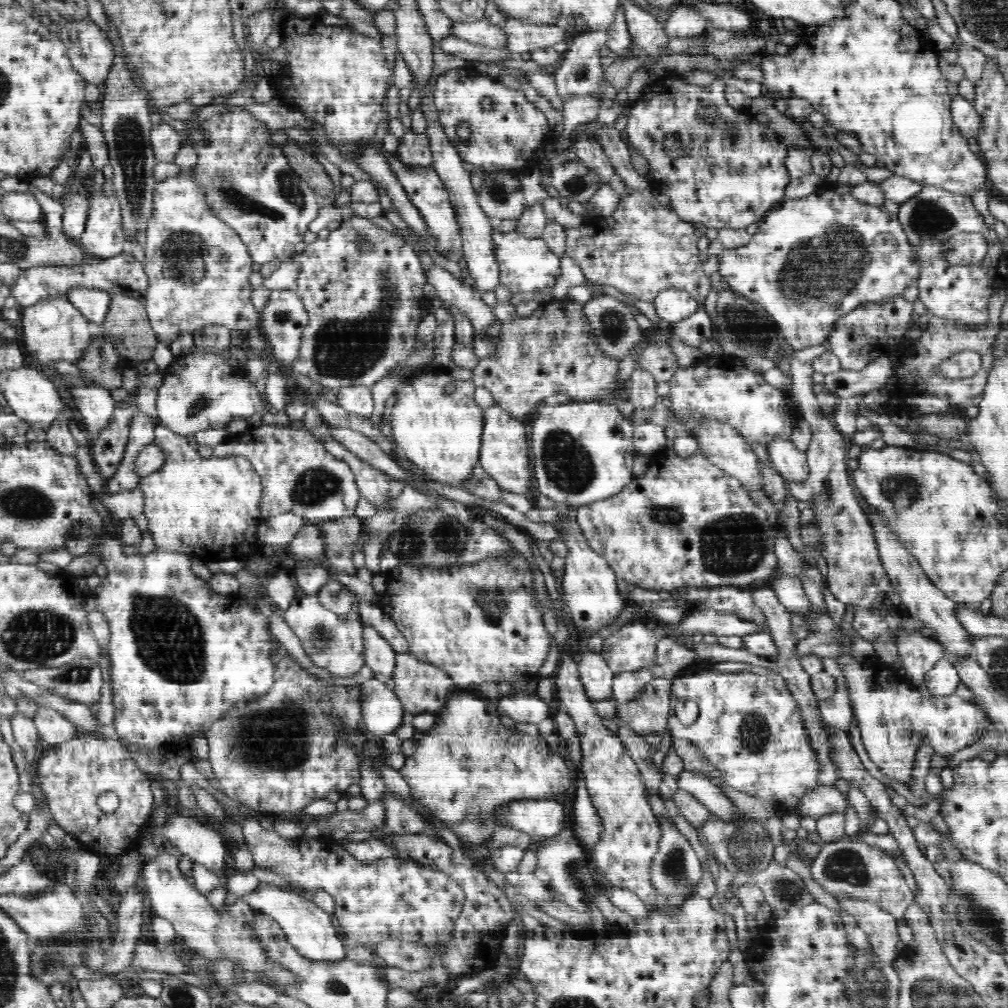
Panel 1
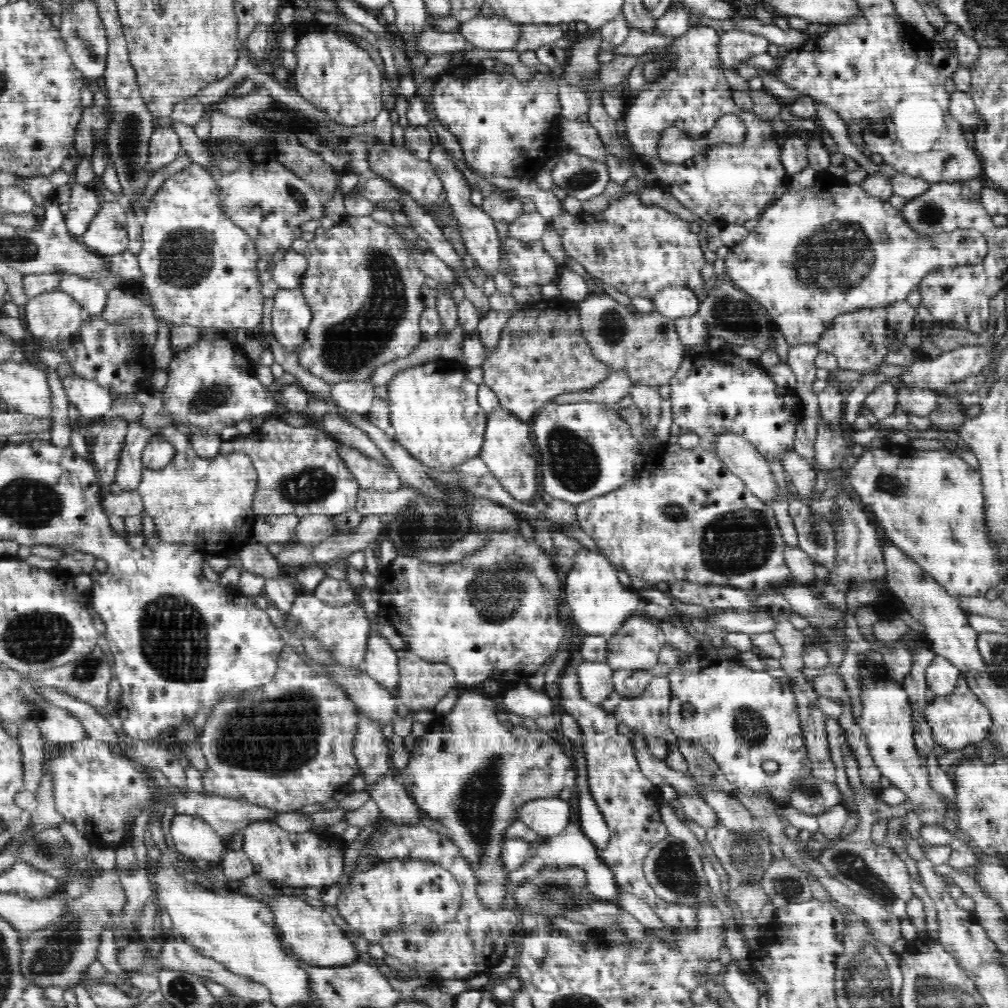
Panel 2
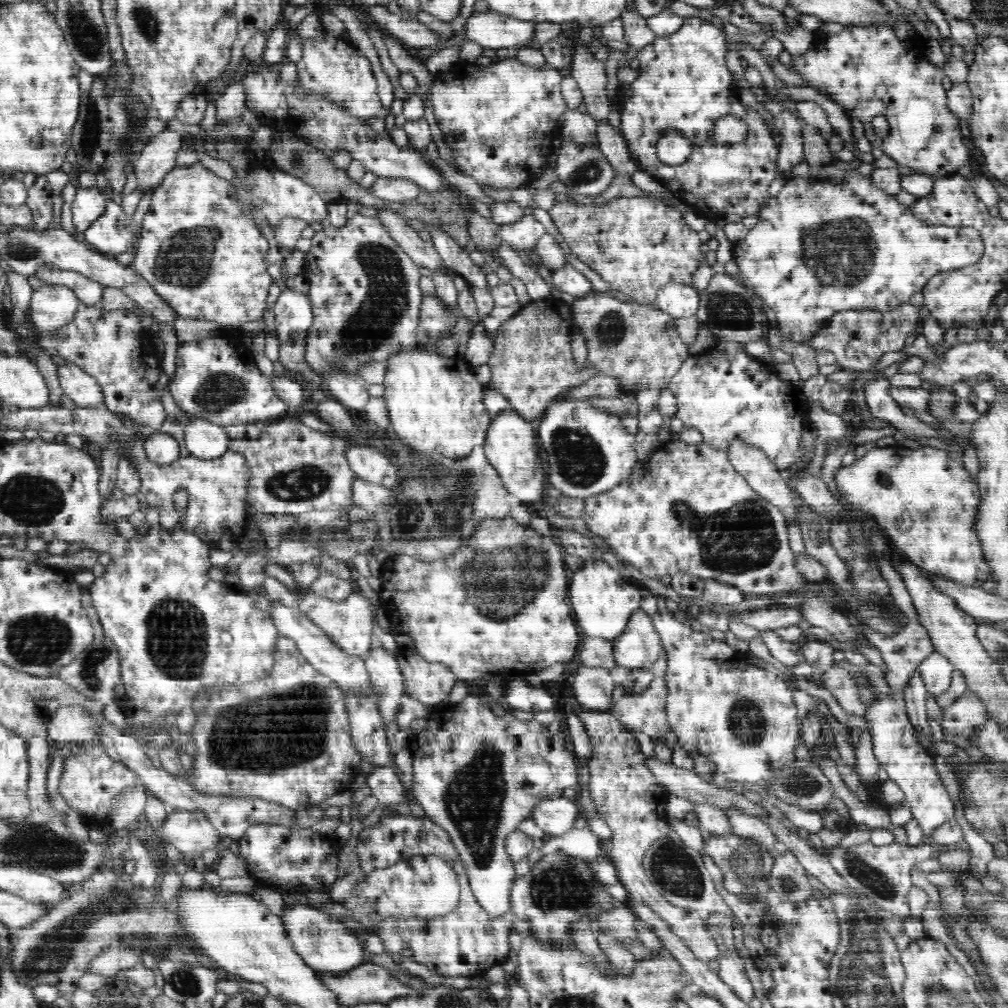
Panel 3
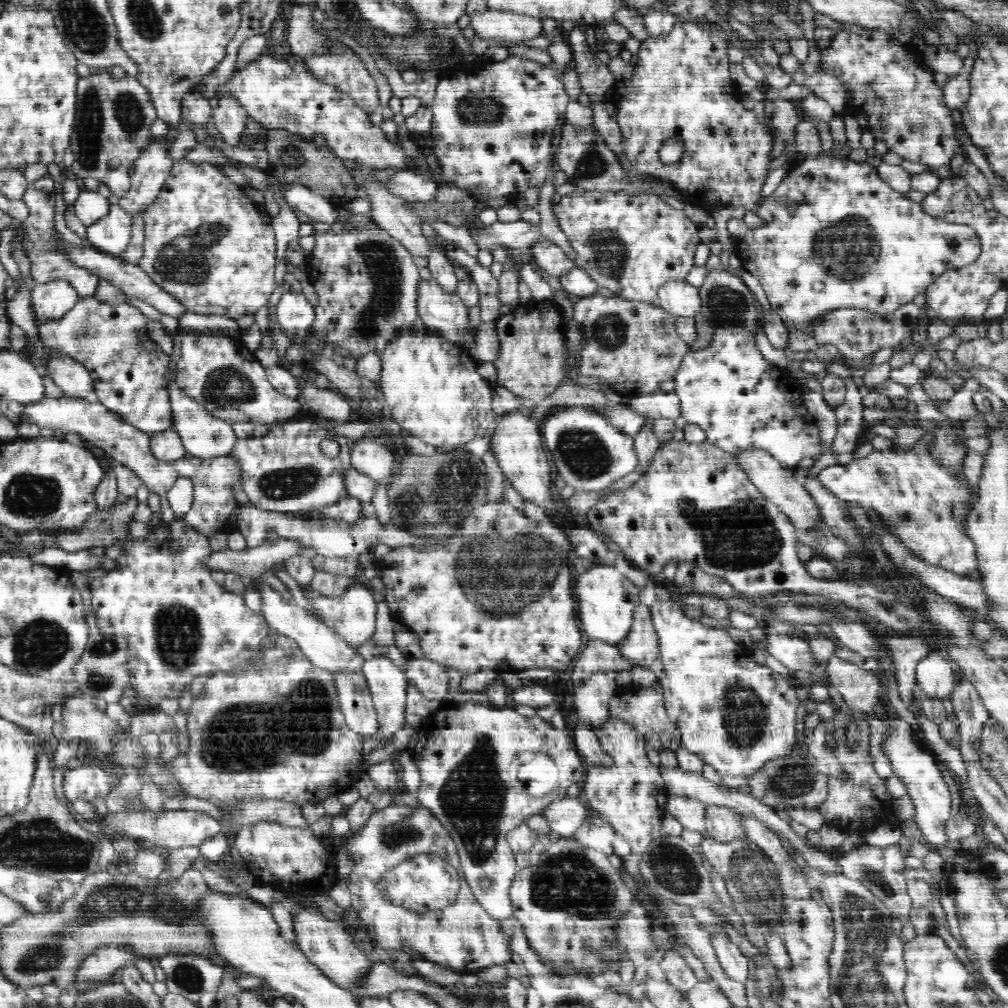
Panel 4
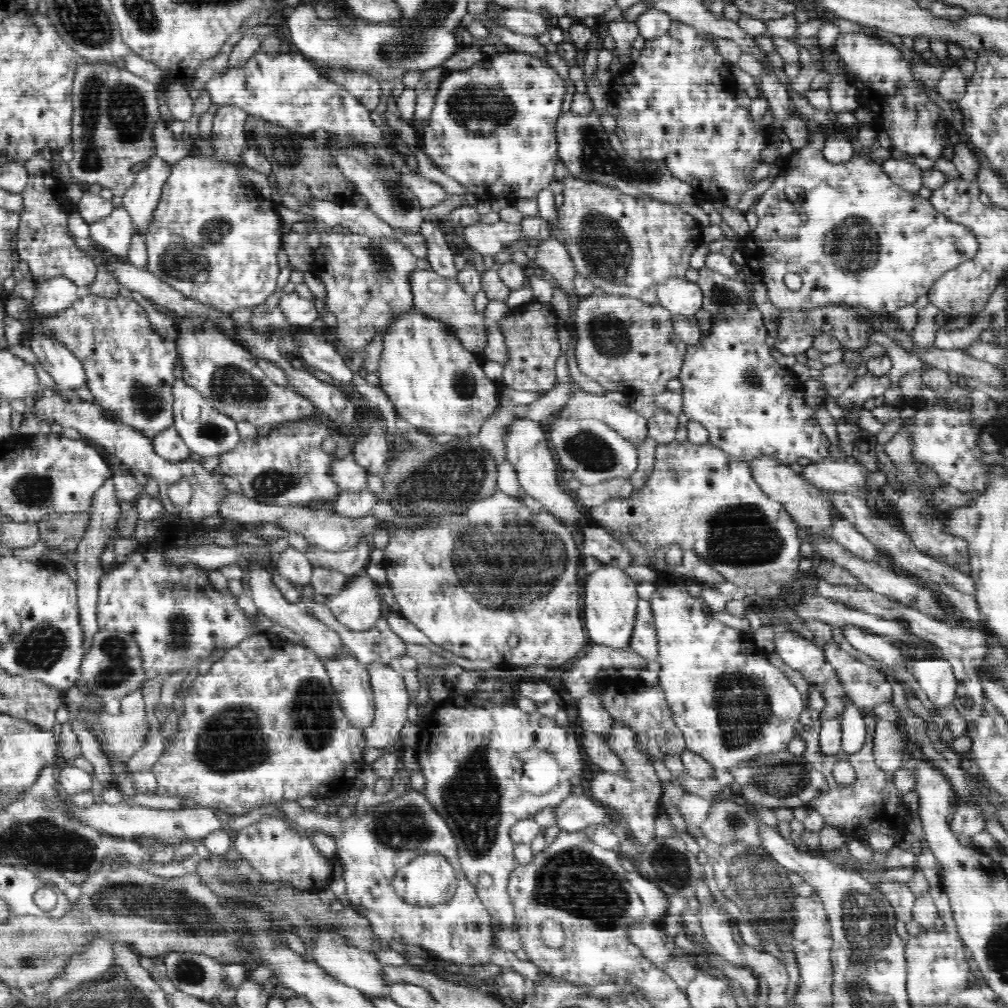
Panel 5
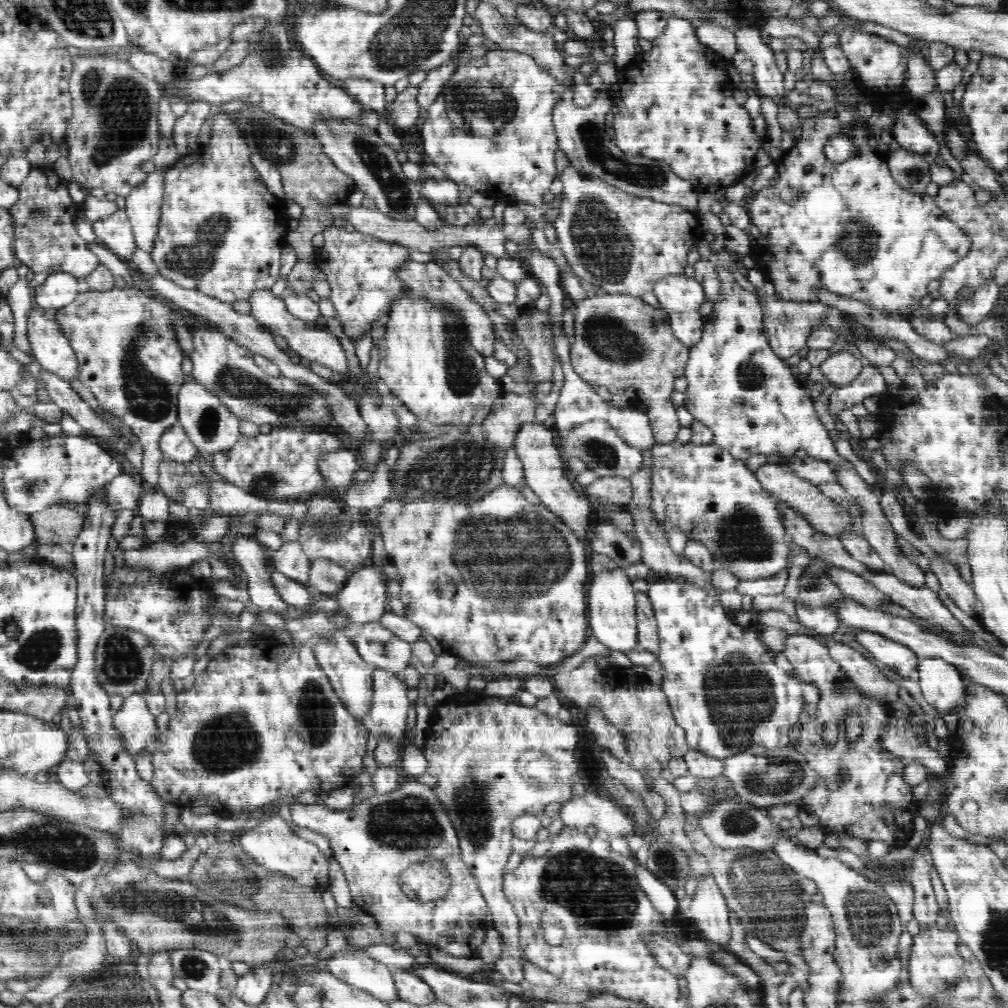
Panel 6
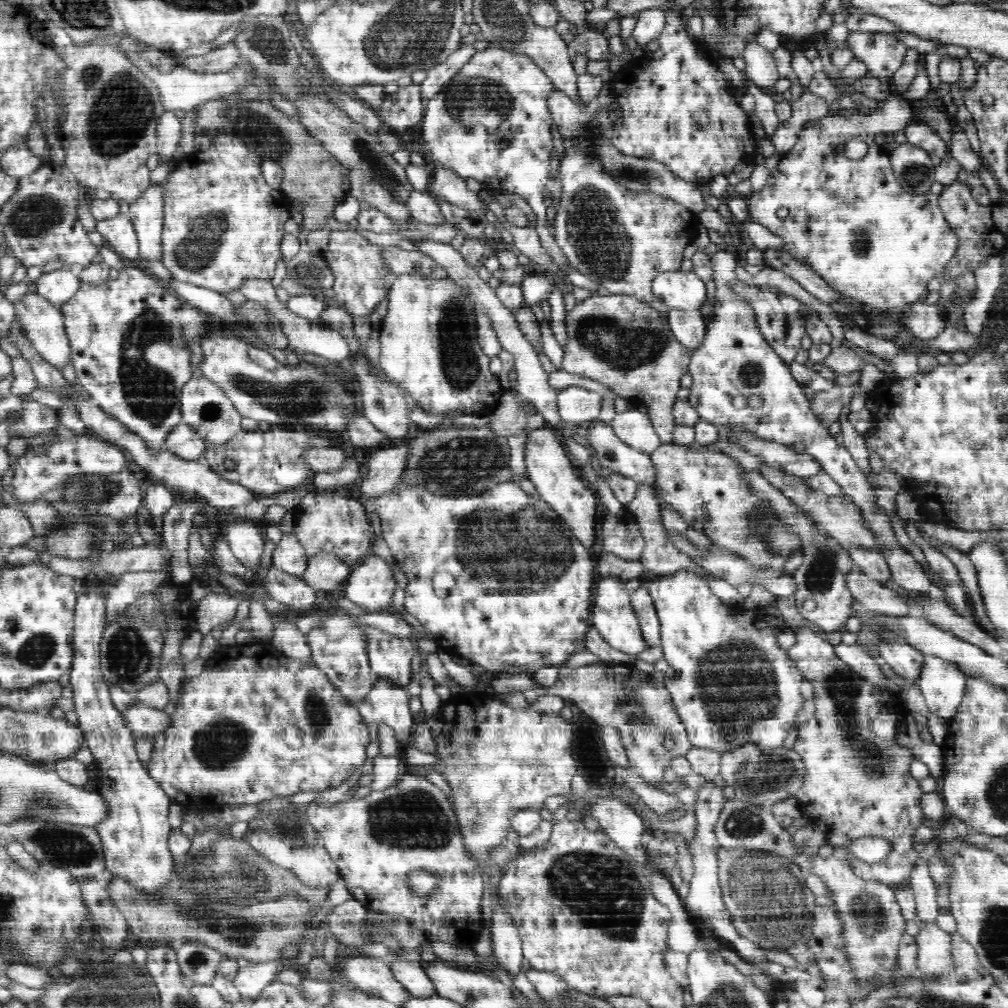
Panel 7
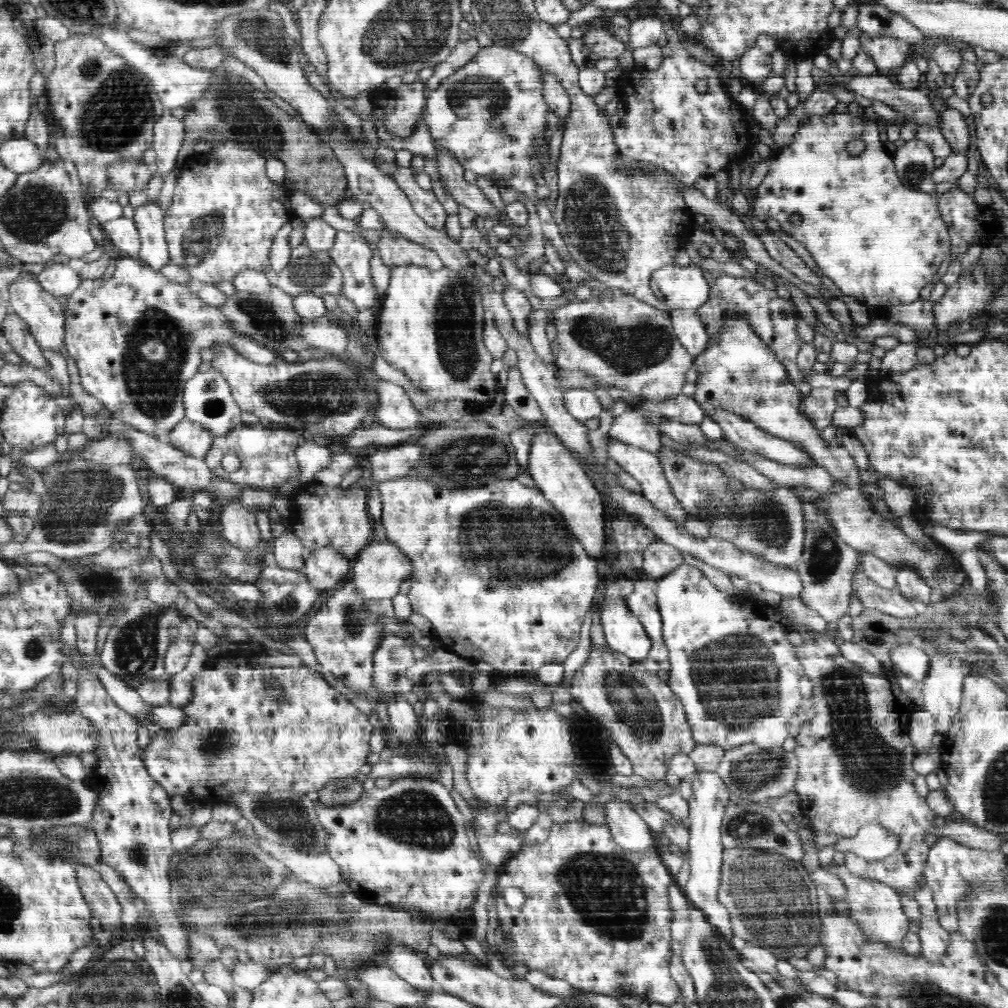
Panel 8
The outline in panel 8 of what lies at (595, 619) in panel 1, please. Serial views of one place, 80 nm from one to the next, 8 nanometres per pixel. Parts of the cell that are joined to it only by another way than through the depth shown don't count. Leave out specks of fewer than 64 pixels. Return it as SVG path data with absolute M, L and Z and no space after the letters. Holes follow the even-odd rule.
M610 596L600 610L600 624L607 645L612 651L630 657L635 662L648 660L653 642L646 635L640 620L627 608L627 598Z

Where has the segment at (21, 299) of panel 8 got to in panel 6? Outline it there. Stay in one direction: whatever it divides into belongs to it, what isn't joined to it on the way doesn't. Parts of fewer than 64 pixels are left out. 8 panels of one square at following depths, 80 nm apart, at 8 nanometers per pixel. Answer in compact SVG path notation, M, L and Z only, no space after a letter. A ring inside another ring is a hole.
M39 306L28 316L27 337L32 347L31 354L44 370L53 372L69 383L79 379L78 359L70 341L56 320L44 318Z

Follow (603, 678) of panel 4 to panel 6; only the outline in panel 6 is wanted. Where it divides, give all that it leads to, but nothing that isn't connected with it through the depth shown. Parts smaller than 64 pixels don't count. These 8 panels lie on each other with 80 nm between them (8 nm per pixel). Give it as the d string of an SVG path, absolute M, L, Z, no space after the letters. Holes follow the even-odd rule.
M590 707L585 713L588 728L598 745L615 758L627 761L628 751L622 731L606 720L598 707Z

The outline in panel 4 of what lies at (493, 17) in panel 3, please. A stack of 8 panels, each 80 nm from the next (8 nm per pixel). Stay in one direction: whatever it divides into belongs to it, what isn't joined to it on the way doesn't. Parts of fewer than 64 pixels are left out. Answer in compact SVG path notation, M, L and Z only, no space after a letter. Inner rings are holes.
M486 9L470 15L470 24L478 40L503 40L519 44L540 36L540 18L524 16L506 10Z

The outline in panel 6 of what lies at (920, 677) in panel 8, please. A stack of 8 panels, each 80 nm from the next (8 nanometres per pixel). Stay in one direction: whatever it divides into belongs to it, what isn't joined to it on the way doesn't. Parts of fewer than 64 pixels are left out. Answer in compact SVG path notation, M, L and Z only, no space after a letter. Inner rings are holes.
M858 630L856 642L898 675L904 678L915 676L920 658L908 646L893 642L880 634L863 630Z

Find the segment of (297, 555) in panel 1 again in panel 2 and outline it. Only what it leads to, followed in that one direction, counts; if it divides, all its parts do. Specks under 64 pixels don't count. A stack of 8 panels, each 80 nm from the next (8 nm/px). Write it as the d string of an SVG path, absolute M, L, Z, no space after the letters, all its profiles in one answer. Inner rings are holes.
M308 514L300 517L292 542L306 548L320 544L322 540L336 534L332 519L333 516L327 514Z

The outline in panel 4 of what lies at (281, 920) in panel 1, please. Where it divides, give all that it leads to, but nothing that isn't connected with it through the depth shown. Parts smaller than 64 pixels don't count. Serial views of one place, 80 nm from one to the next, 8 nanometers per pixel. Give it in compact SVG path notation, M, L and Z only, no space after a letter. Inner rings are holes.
M302 909L293 916L293 925L297 947L322 971L322 974L342 988L361 987L374 962L354 943L354 938L346 931L342 922L329 915Z

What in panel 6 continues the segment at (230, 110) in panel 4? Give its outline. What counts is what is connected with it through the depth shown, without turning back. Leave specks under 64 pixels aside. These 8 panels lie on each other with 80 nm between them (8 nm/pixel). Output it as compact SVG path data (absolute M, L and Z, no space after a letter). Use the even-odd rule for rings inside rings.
M218 113L211 122L211 140L208 145L200 150L197 155L180 157L179 160L165 172L165 184L163 193L162 208L160 210L160 222L158 232L152 247L152 260L158 267L158 272L166 280L171 280L174 284L187 288L188 290L199 290L206 296L217 298L220 302L232 304L237 300L249 300L254 290L271 290L276 280L280 278L280 255L282 246L287 244L288 222L290 218L286 214L287 200L279 200L274 194L270 194L258 180L256 170L252 168L252 153L248 150L248 144L239 132L239 126L235 120L231 119L230 113Z

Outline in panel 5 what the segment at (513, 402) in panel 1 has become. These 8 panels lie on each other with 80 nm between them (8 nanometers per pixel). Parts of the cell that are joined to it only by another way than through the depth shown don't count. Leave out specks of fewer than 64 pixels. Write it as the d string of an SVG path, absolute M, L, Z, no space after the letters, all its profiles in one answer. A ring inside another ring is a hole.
M530 300L510 309L509 315L499 320L498 325L504 335L507 361L503 364L500 385L512 390L526 392L548 392L556 384L556 359L562 350L558 343L557 315L551 304Z

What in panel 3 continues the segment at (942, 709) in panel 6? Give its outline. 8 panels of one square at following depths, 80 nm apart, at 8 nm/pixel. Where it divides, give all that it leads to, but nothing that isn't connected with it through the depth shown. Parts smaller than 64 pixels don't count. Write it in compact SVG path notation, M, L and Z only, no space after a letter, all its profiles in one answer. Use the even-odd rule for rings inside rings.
M935 651L918 668L926 689L934 696L942 695L950 688L954 670L947 658Z

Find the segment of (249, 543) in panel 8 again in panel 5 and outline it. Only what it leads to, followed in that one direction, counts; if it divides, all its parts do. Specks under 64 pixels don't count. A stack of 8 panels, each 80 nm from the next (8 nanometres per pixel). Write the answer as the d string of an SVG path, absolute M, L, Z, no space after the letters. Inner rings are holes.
M256 562L250 564L248 580L249 592L256 607L259 609L259 613L272 620L274 625L278 624L296 633L302 641L302 645L306 646L306 649L312 649L314 654L317 654L318 661L326 662L326 660L332 660L332 657L342 654L342 650L345 647L340 636L332 628L329 628L313 615L307 613L303 606L286 601L282 593L276 588L271 576L268 576L268 572L264 568L260 568Z

